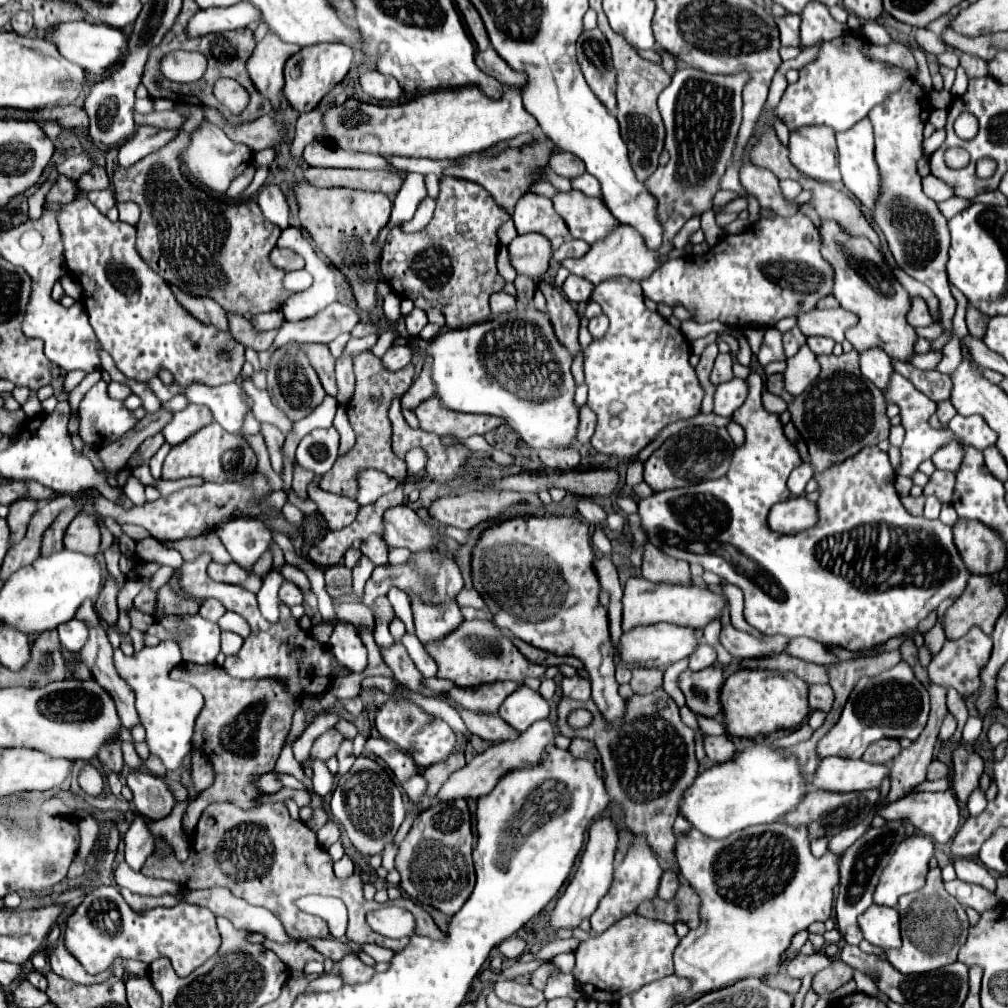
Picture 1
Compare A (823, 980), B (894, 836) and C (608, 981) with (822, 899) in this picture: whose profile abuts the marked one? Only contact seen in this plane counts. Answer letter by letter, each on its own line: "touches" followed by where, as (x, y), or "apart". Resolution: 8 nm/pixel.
A: apart
B: touches (836, 888)
C: touches (672, 956)

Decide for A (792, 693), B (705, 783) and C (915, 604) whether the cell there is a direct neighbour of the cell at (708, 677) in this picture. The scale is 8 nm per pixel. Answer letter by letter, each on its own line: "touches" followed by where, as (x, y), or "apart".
A: touches (720, 697)
B: apart
C: apart

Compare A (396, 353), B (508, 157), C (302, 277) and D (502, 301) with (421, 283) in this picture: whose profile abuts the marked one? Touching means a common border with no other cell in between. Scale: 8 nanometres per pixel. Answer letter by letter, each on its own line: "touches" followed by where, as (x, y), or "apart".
A: apart
B: touches (485, 190)
C: apart
D: touches (489, 303)

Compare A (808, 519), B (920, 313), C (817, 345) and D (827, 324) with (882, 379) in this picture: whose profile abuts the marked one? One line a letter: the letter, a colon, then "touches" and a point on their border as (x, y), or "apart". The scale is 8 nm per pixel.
A: apart
B: apart
C: apart
D: apart

